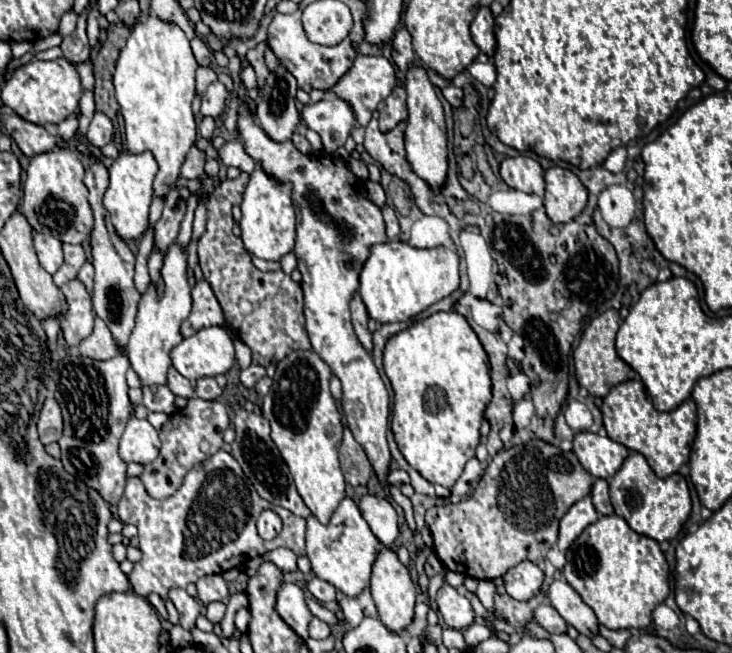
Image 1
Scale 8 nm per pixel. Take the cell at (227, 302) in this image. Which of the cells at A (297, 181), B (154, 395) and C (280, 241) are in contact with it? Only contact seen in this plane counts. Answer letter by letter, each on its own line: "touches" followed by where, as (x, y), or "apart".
A: touches (304, 316)
B: apart
C: touches (244, 189)

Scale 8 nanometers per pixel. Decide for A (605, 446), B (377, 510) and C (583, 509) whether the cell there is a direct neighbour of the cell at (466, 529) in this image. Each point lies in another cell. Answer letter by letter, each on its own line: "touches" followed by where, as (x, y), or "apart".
A: touches (581, 465)
B: apart
C: touches (563, 515)

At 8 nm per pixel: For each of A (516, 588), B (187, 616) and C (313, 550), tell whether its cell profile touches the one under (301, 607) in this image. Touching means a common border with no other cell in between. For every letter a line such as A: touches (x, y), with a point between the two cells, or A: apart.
A: apart
B: apart
C: apart

